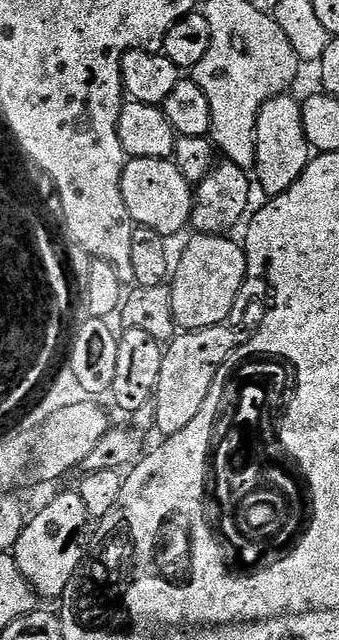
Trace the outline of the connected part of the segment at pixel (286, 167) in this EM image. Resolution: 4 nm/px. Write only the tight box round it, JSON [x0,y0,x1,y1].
[253,98,310,198]

